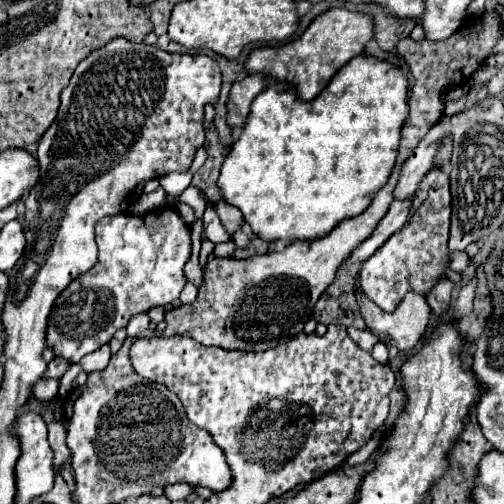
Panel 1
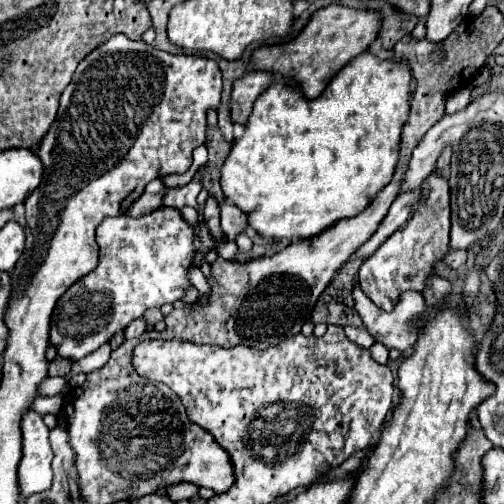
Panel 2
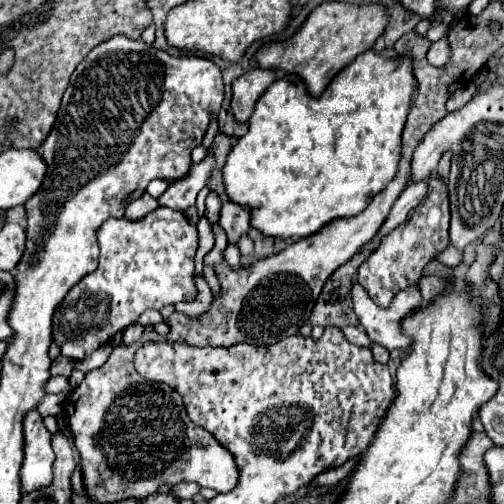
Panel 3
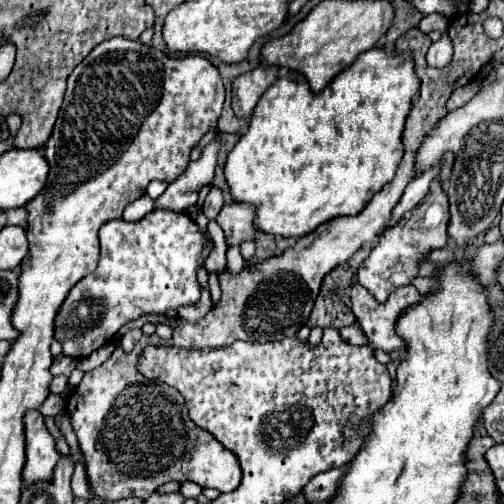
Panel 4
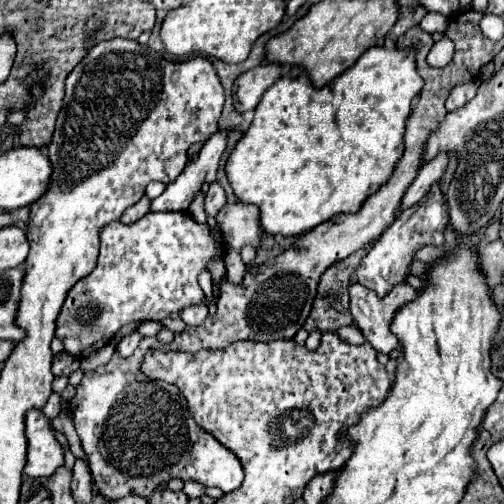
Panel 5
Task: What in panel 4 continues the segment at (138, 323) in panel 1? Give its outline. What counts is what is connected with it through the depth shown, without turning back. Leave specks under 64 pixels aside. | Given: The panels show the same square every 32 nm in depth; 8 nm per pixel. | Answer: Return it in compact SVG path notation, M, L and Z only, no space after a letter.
M136 328L136 330L128 330L128 332L122 336L120 346L128 352L128 350L134 348L134 344L140 340L140 336L142 336L142 330L140 330L140 328Z

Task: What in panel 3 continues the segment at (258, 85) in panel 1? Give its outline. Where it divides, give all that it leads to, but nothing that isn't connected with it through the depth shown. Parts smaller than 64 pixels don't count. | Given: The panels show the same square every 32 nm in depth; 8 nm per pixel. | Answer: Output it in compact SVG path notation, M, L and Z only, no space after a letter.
M256 68L252 72L242 74L238 80L232 82L232 100L238 104L240 112L232 112L234 120L248 122L256 100L264 94L264 90L276 80L274 70Z

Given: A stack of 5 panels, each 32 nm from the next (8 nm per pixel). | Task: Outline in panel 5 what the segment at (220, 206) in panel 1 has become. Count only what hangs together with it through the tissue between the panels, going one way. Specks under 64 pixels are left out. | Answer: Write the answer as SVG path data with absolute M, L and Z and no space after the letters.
M224 204L216 222L222 228L226 248L240 250L244 244L252 244L254 248L260 246L262 230L258 224L258 208L254 204Z

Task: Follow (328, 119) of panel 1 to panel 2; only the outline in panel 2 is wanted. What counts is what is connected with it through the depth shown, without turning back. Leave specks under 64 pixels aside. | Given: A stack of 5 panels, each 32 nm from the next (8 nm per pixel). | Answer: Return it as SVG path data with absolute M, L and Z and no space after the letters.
M364 52L360 56L356 56L354 60L350 60L350 64L346 64L328 84L328 88L314 100L306 100L300 92L298 86L294 84L286 84L284 80L278 80L274 84L270 84L264 94L260 94L256 98L256 104L252 108L252 114L246 122L246 130L242 134L240 140L234 142L224 166L222 166L222 174L220 174L220 186L222 192L226 196L228 202L232 202L234 206L238 206L240 210L244 210L248 224L262 236L262 238L270 238L270 240L304 240L304 238L314 238L318 234L322 234L324 230L328 230L330 226L334 226L338 220L342 218L352 218L358 216L370 202L372 198L390 182L396 162L398 162L398 148L400 148L400 132L404 122L408 120L408 112L410 112L410 68L408 62L390 62L390 60L380 60L370 52Z

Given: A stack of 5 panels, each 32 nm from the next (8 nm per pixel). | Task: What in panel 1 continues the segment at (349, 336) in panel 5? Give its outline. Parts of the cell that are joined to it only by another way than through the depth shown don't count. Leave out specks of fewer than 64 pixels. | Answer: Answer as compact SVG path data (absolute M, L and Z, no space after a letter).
M348 328L348 336L360 346L360 348L364 348L364 350L372 350L374 348L374 344L378 342L378 338L370 332L370 330L358 330L358 328Z

